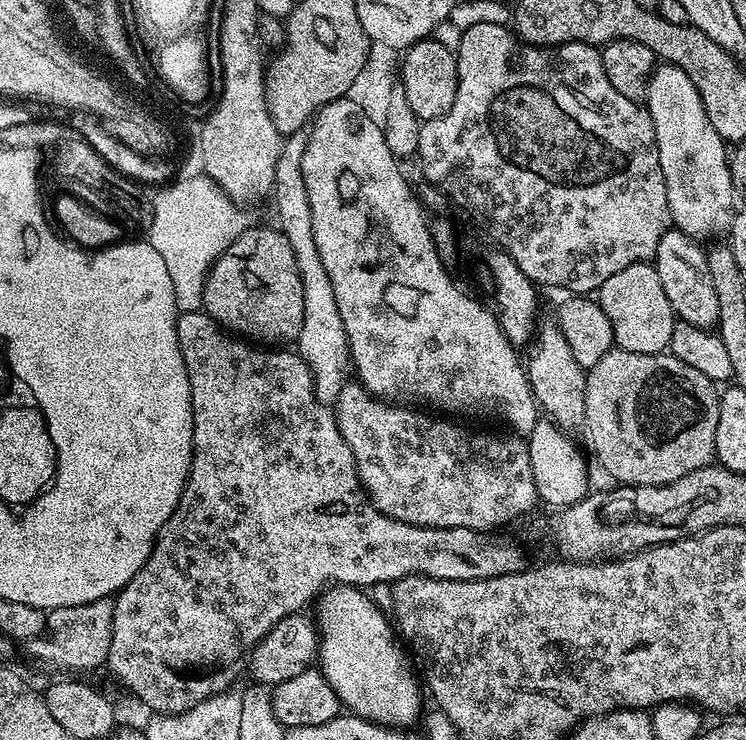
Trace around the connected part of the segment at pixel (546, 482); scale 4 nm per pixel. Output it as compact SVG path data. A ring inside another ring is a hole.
M547 418L537 419L531 432L527 433L526 443L530 454L530 470L534 470L534 486L541 505L549 504L552 510L569 508L589 495L588 464L582 453L576 449L569 433Z

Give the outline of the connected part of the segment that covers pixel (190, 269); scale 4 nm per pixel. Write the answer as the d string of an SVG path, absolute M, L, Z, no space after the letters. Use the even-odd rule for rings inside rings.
M199 174L200 176L188 176L185 180L177 179L175 182L169 183L167 186L161 187L155 197L151 197L151 219L147 221L146 228L148 228L148 236L146 235L147 243L154 246L154 250L158 250L158 254L162 257L162 262L166 262L166 271L170 274L170 282L174 282L174 298L176 299L176 306L180 312L198 312L201 311L204 302L204 283L208 277L208 272L212 268L212 264L223 254L223 252L232 245L241 234L245 232L250 226L250 220L243 207L237 204L236 201L231 200L228 195L216 185L215 181L207 174Z

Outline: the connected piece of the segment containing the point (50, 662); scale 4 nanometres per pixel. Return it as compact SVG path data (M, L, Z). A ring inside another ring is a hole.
M98 598L94 602L86 602L82 606L62 606L53 608L47 613L44 635L27 641L26 648L36 660L41 660L48 668L57 668L60 674L80 674L83 668L96 668L105 663L110 650L110 634L112 633L112 605L109 598Z

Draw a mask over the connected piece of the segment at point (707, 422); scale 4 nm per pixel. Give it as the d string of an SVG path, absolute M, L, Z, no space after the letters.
M615 346L609 352L602 354L592 368L587 369L584 378L584 426L583 431L588 432L588 444L596 455L596 460L616 479L620 486L658 486L669 484L686 474L699 468L705 468L713 463L716 454L716 431L718 430L718 410L720 409L720 392L717 385L706 374L694 370L694 366L686 366L677 356L655 352L654 354L634 354L630 350L622 350Z

